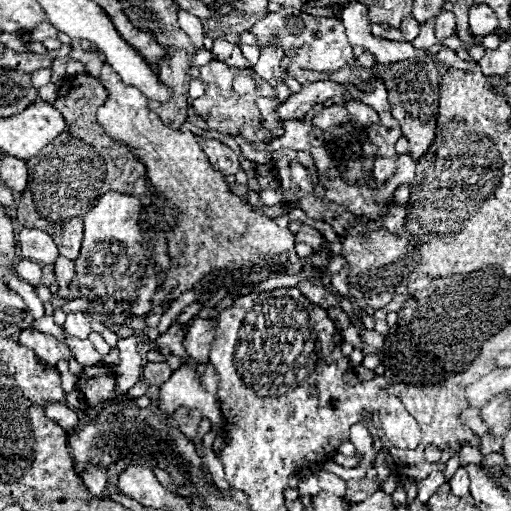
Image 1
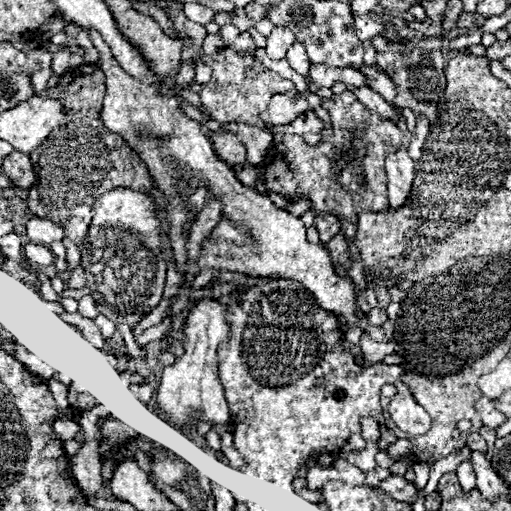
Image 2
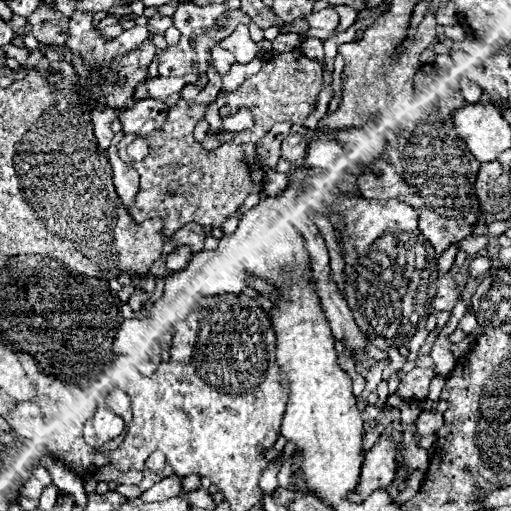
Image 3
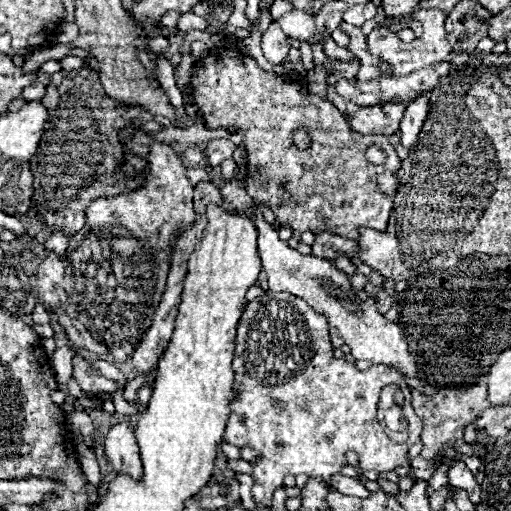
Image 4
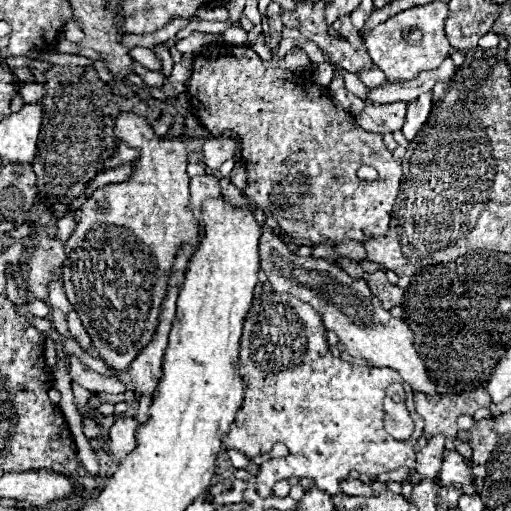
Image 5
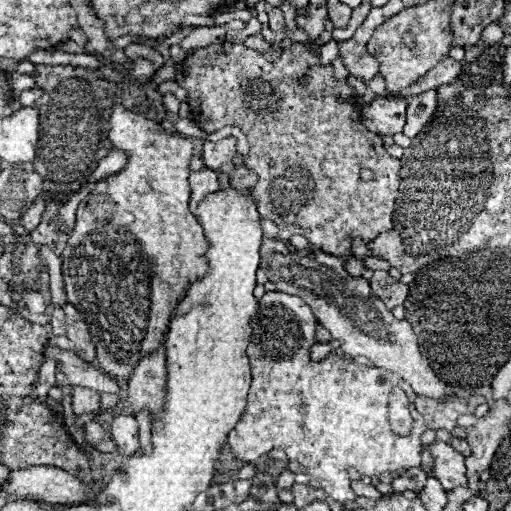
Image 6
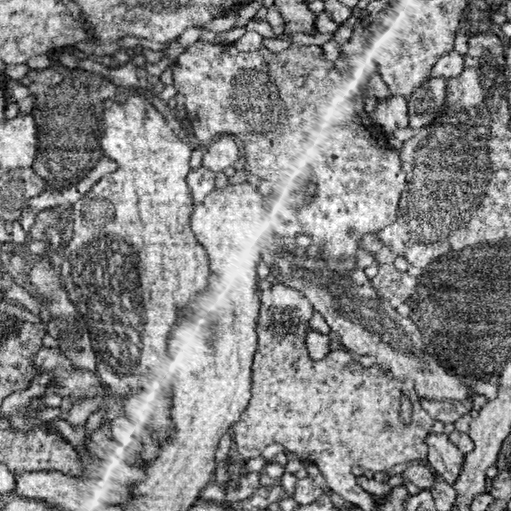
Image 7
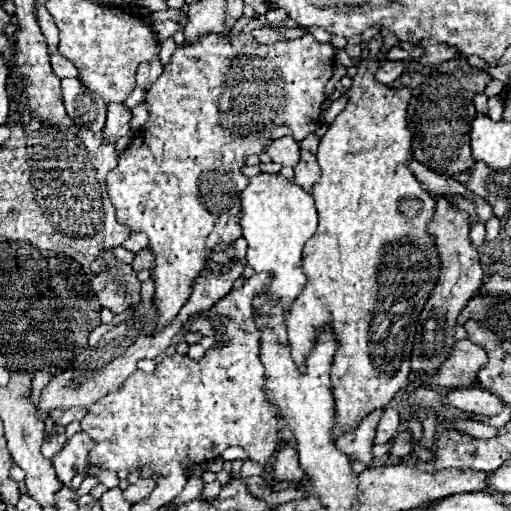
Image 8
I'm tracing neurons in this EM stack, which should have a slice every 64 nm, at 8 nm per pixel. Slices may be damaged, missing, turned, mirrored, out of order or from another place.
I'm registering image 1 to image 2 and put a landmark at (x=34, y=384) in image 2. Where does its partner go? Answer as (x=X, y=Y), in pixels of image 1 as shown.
(x=44, y=369)

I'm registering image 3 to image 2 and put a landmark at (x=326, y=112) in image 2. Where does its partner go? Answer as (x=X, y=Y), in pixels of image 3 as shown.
(x=198, y=122)

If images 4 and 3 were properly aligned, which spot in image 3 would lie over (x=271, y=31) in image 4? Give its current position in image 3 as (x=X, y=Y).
(x=243, y=27)

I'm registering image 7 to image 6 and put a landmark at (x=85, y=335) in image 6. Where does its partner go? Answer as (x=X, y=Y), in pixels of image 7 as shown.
(x=82, y=339)

